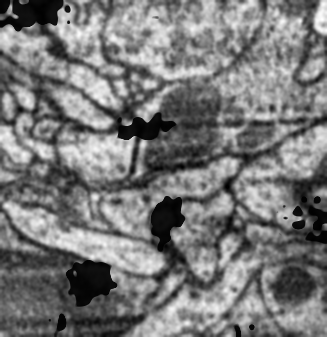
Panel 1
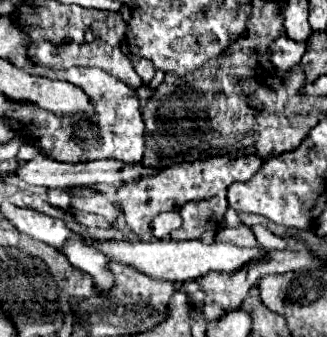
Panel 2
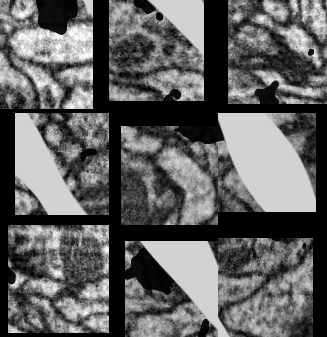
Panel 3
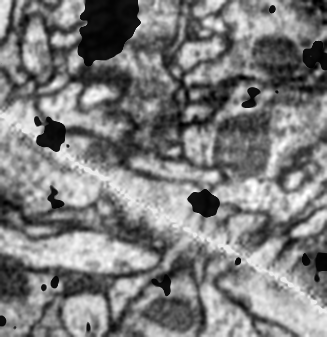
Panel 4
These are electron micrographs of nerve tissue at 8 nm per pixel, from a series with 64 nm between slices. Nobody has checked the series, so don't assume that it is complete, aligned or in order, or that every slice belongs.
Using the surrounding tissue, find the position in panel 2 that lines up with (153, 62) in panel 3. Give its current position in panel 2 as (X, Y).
(77, 61)

